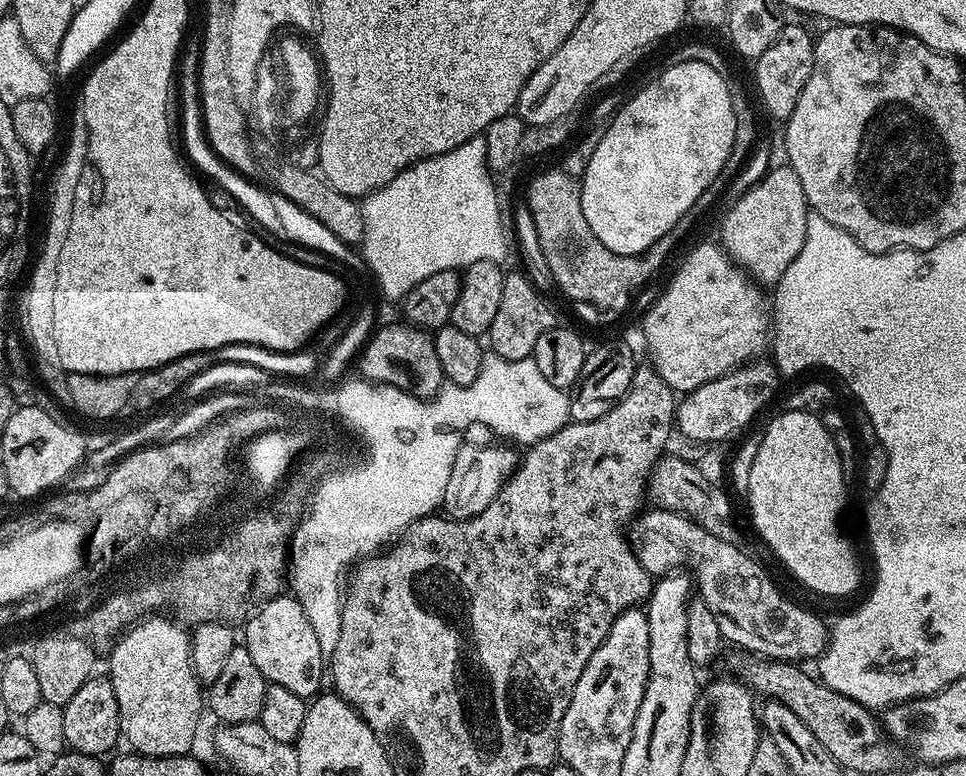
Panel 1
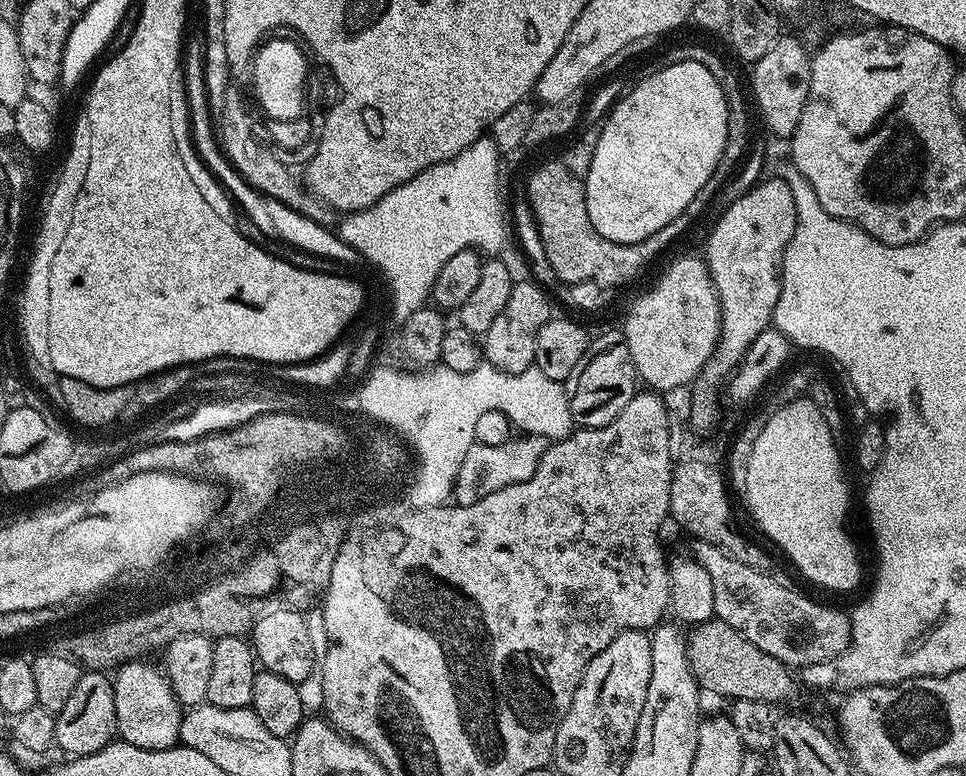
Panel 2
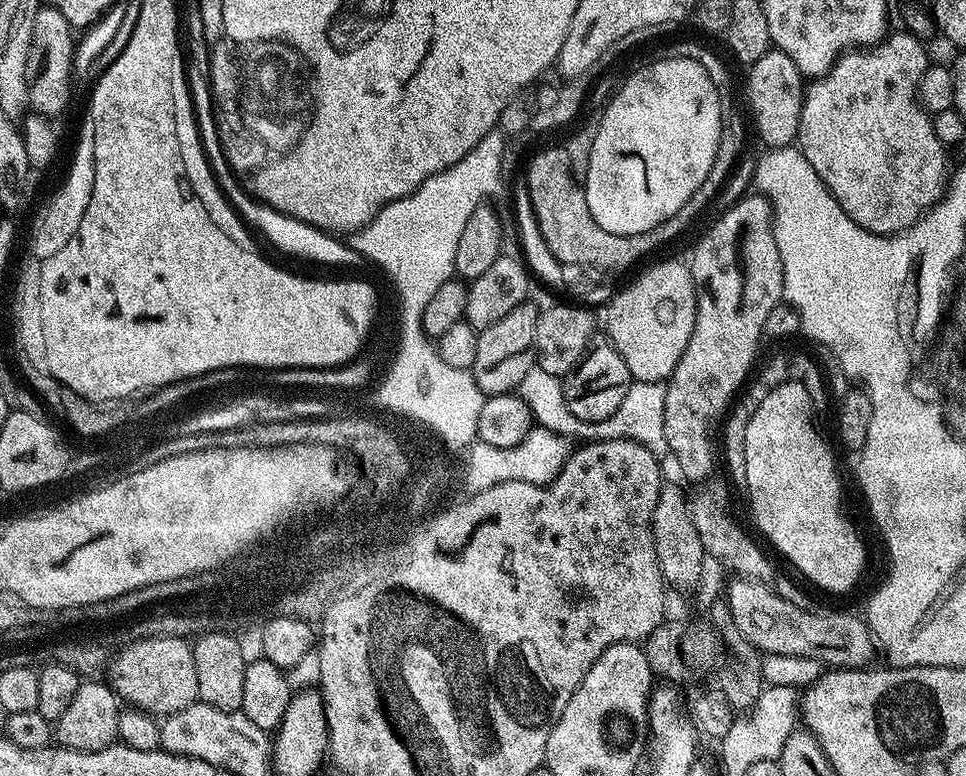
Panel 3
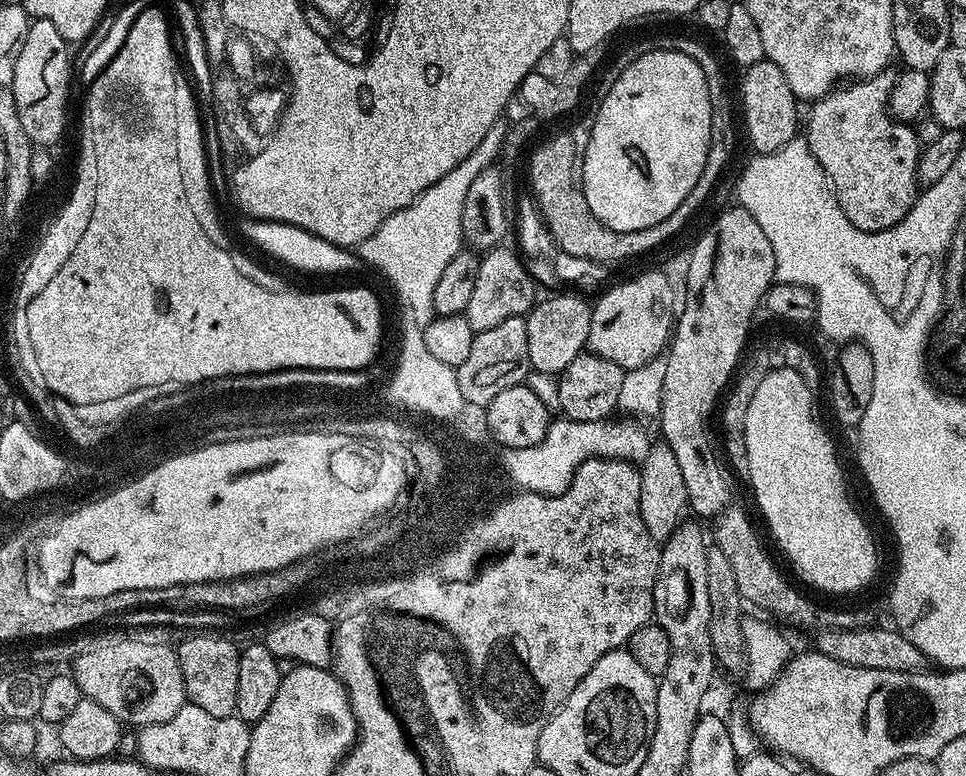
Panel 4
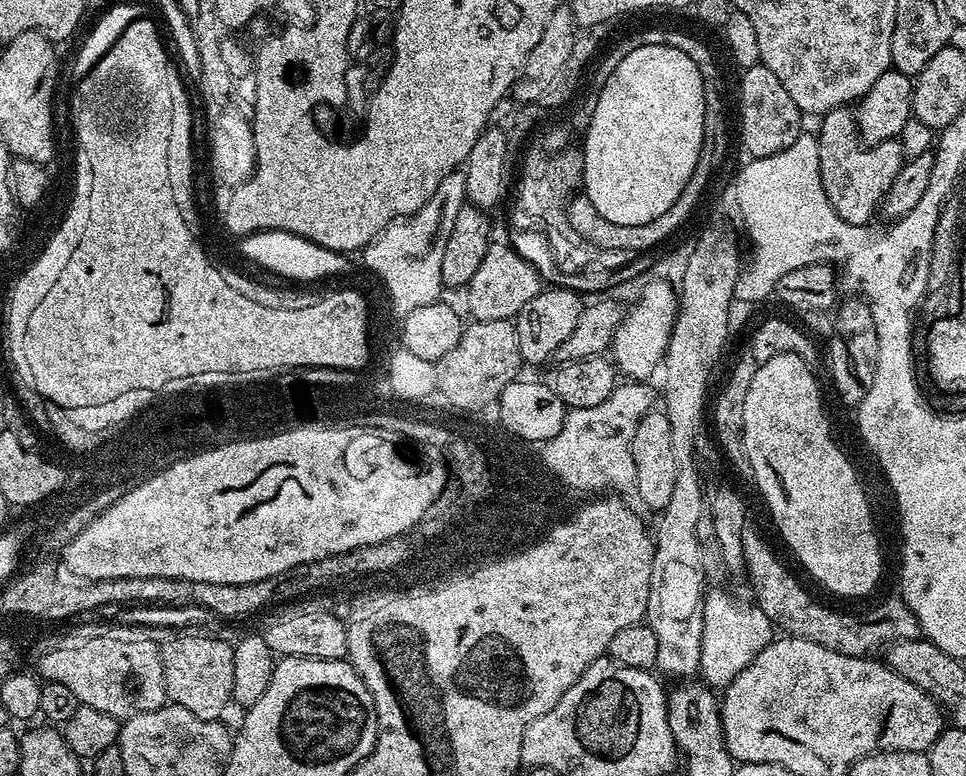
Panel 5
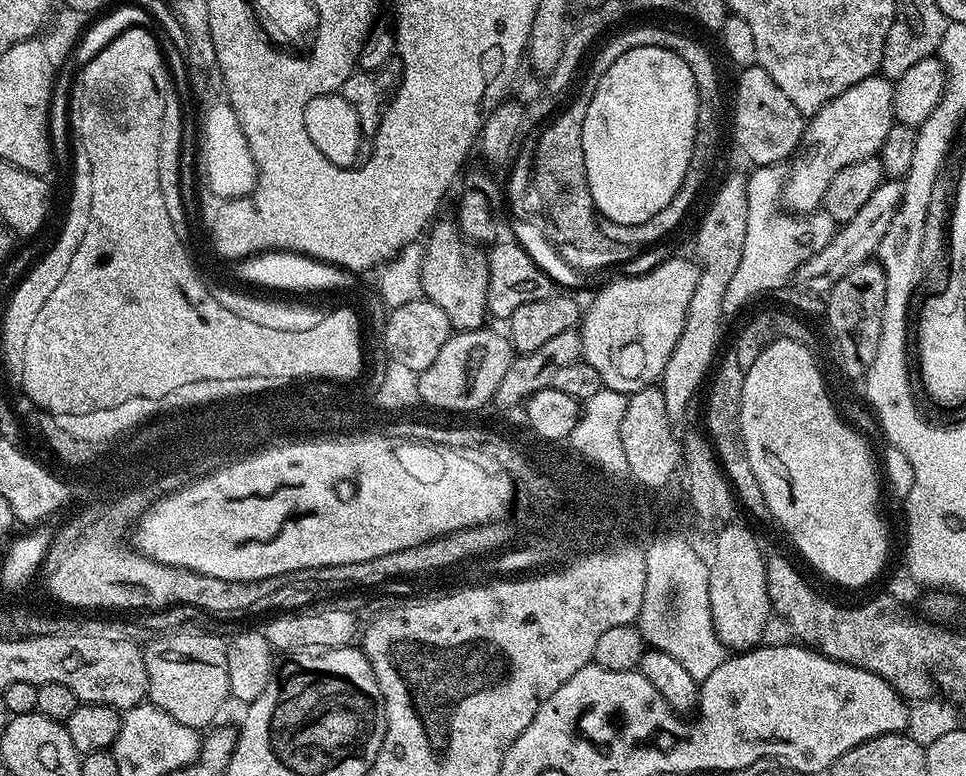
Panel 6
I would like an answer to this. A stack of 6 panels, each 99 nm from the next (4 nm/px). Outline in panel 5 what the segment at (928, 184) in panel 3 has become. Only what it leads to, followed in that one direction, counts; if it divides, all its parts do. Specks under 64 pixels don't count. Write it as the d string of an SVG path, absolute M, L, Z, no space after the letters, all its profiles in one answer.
M848 106L824 113L819 124L820 181L826 190L826 198L830 202L830 206L834 206L836 213L848 224L853 226L864 224L872 215L877 215L880 203L884 201L886 190L890 190L890 184L894 182L894 178L898 178L898 170L904 165L906 159L903 146L899 139L865 146L856 130L853 109Z

